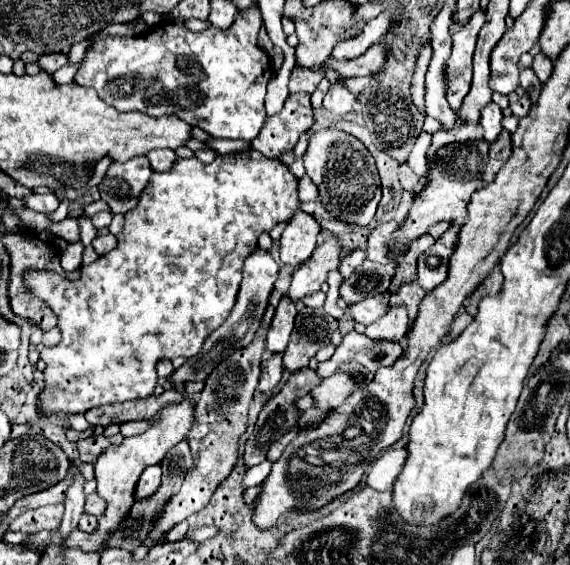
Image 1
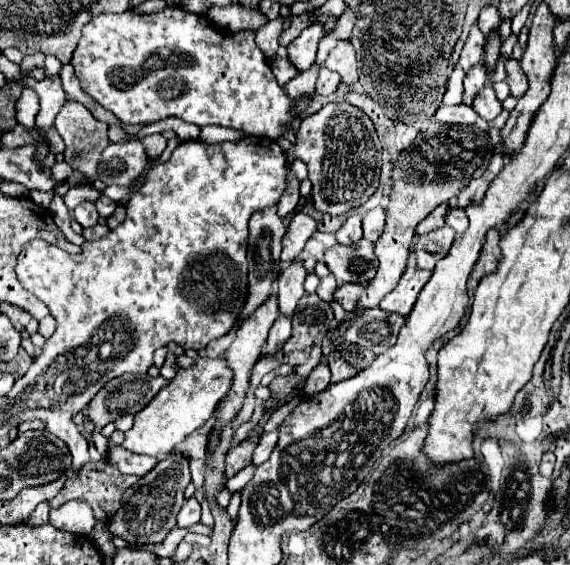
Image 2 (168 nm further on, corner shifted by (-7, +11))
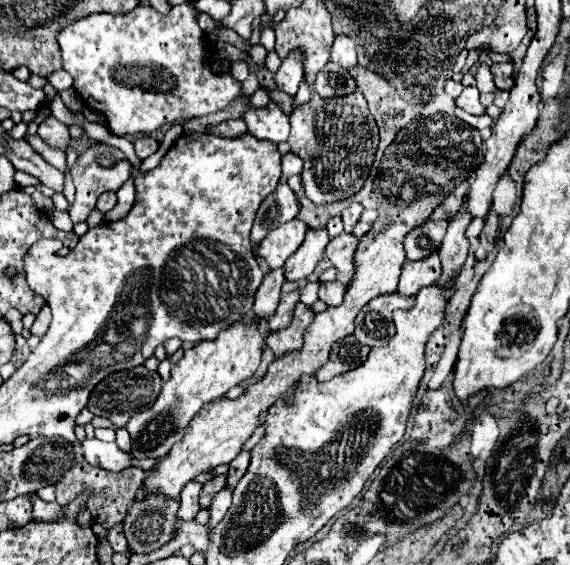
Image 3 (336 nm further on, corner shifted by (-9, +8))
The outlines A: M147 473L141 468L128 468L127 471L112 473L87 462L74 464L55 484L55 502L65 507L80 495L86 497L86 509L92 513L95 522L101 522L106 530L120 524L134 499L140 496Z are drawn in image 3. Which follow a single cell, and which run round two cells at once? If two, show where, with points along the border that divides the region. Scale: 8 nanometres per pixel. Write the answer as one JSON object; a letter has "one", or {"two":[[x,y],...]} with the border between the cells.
{"A":"one"}

